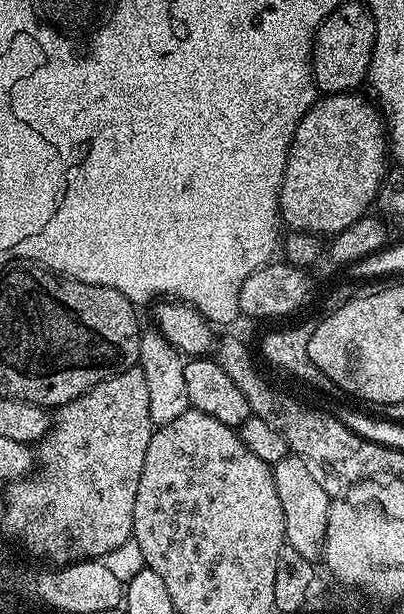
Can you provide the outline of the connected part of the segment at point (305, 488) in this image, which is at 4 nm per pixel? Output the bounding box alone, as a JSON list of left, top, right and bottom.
[273,453,332,563]

